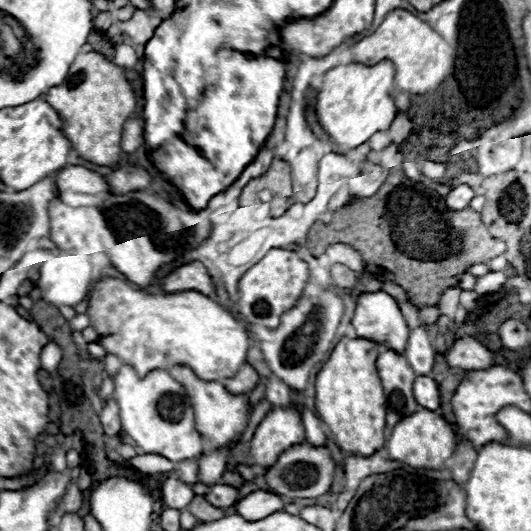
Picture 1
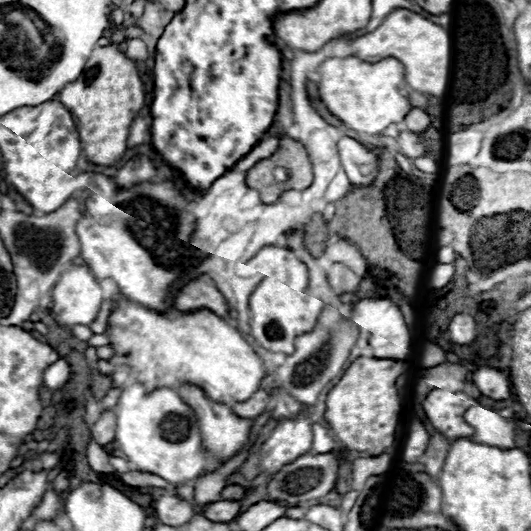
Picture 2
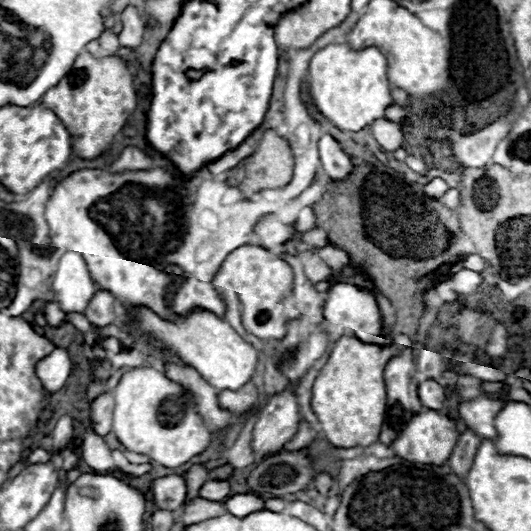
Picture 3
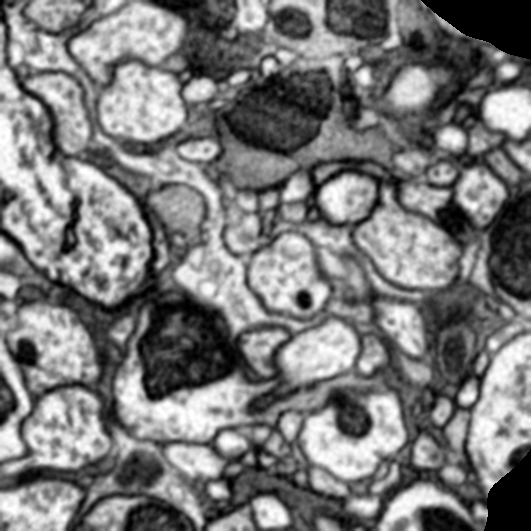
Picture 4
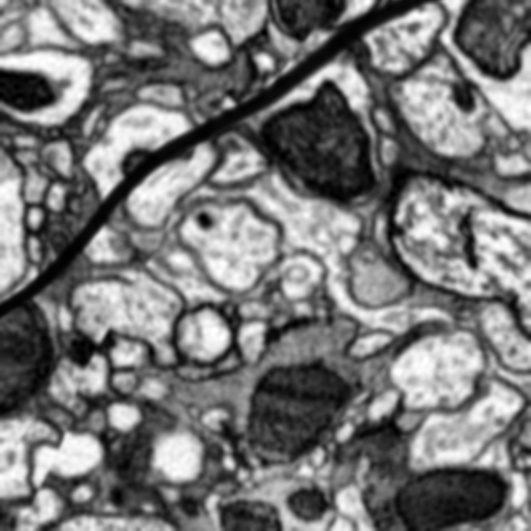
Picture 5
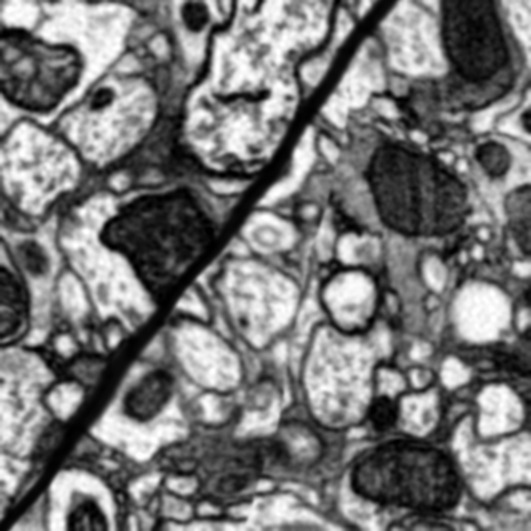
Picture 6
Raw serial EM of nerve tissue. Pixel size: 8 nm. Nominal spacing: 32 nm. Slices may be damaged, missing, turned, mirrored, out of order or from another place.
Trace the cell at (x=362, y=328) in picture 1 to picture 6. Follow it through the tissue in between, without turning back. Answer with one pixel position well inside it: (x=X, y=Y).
(x=354, y=303)

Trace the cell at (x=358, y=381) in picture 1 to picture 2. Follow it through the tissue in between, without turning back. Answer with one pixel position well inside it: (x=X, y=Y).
(x=363, y=410)

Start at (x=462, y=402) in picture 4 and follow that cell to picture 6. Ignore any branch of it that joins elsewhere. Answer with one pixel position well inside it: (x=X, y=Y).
(x=205, y=508)

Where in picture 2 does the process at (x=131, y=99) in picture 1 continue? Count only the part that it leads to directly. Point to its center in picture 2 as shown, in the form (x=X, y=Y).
(x=107, y=96)

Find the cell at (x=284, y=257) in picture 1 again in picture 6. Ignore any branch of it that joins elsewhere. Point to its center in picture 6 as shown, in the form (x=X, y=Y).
(x=258, y=300)

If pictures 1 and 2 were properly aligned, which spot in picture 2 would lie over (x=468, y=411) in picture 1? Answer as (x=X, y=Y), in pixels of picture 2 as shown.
(x=439, y=412)

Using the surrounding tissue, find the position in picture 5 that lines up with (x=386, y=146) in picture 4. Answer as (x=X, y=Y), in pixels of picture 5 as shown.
(x=183, y=397)

